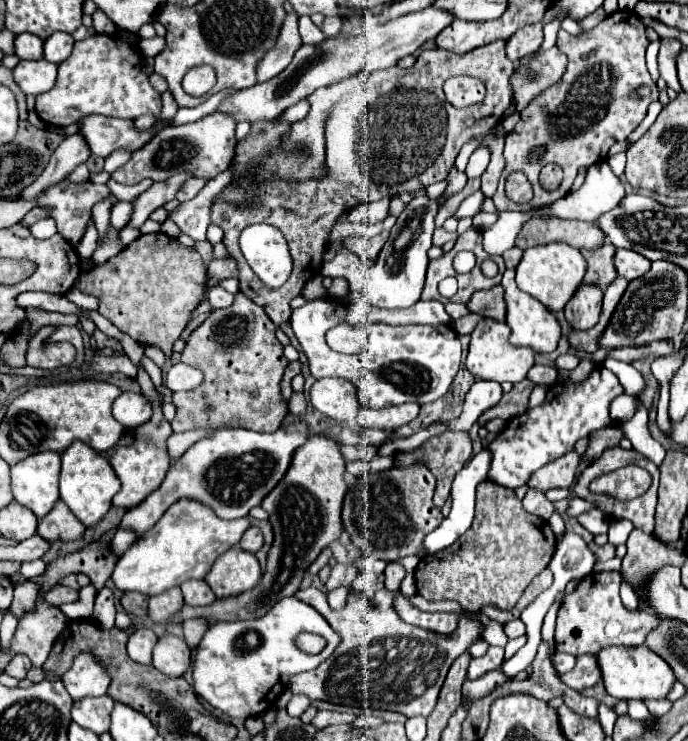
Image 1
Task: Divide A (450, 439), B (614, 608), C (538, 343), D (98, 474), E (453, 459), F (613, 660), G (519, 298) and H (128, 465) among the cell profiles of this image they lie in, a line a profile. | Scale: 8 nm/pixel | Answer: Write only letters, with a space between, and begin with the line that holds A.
A E
B
C G
D
F
H

